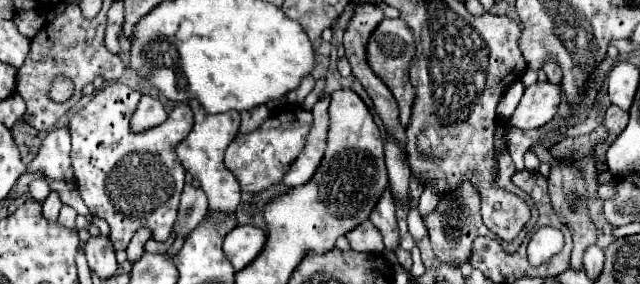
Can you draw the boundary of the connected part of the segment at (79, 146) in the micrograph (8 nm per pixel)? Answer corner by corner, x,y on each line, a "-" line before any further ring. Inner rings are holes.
112,82
112,84
106,84
102,90
98,90
96,96
82,110
78,110
68,124
68,130
72,136
72,168
76,176
76,186
90,214
100,216
110,224
110,240
114,244
114,250
126,250
130,238
142,226
148,226
154,230
154,240
166,242
166,238
170,236
172,224
176,220
178,202
180,202
184,176
186,176
182,162
176,158
176,146
188,136
188,132
194,126
194,114
190,106
178,104
170,112
166,122
134,134
130,130
130,118
138,102
140,102
138,90
132,90
120,82

